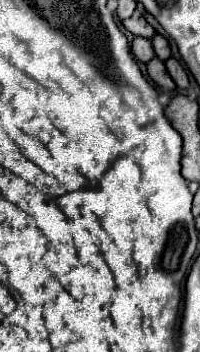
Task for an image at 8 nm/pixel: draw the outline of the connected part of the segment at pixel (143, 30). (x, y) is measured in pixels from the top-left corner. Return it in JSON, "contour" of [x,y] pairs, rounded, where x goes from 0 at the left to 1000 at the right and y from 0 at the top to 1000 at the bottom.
{"contour":[[[650,48],[650,54],[610,60],[610,71],[620,71],[660,99],[700,99],[700,105],[740,105],[740,111],[760,111],[770,94],[780,94],[780,88],[730,65],[730,54],[670,54],[670,48]]]}

